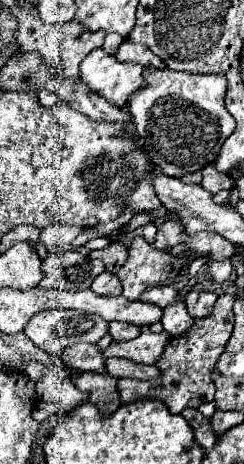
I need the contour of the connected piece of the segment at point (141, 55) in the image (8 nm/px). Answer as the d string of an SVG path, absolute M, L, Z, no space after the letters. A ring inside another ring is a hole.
M123 41L119 45L119 49L115 51L115 57L119 61L131 61L131 63L139 63L143 67L157 67L157 69L163 69L165 63L147 47L147 45L141 45L141 43L131 43L131 41Z

